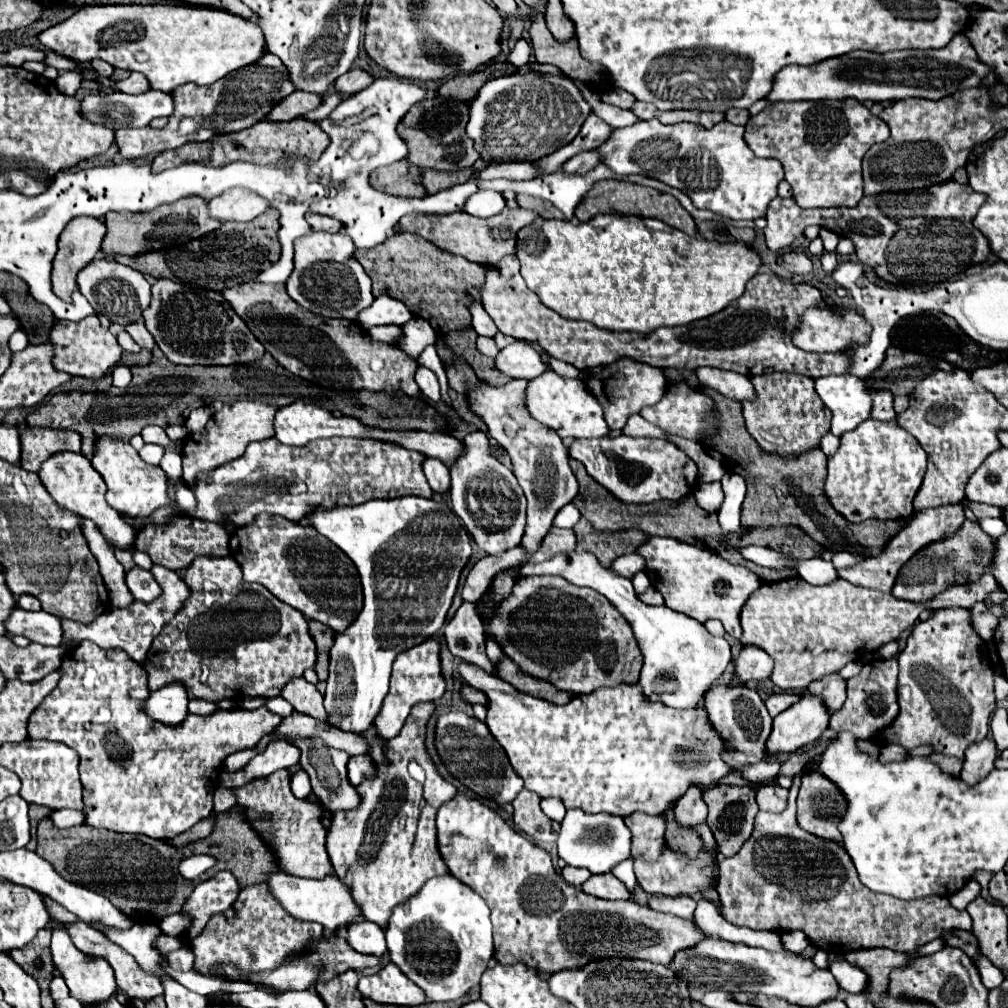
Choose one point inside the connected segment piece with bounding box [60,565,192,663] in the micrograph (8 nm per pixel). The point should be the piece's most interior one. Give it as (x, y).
(133, 629)

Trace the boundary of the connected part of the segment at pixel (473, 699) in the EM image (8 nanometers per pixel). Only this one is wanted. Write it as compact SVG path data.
M462 685L462 689L460 689L460 697L462 697L462 701L466 701L466 703L470 703L470 705L474 705L474 703L488 705L488 697L486 697L484 693L480 693L480 691L468 687L468 685Z

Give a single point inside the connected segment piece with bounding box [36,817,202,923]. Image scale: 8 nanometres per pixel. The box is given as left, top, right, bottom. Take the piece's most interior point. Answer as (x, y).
(137, 873)

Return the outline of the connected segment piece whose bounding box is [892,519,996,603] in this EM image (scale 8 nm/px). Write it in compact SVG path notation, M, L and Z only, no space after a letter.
M966 519L954 537L946 537L942 541L934 541L928 547L920 549L902 569L892 589L892 595L912 603L930 603L934 595L956 585L956 573L966 573L968 583L978 581L986 569L992 567L992 559L996 553L996 541L980 527L978 521Z

